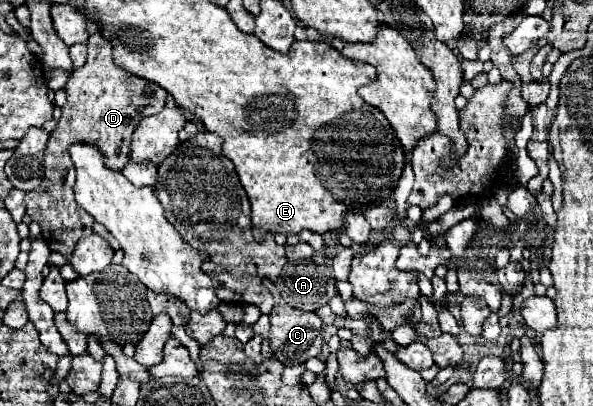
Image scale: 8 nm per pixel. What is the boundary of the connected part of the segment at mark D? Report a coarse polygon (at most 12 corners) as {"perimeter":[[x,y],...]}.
{"perimeter":[[99,28],[45,148],[27,214],[67,260],[95,222],[68,152],[97,144],[121,170],[141,118],[167,100],[115,64]]}

